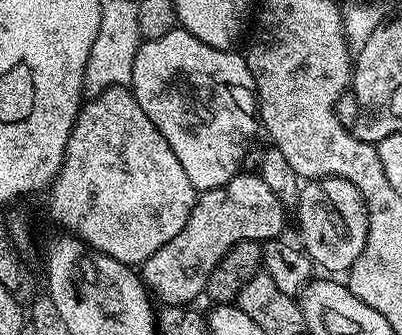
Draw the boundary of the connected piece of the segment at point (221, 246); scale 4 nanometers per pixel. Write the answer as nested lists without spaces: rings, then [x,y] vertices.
[[[259,173],[235,174],[226,184],[203,191],[197,197],[194,208],[190,212],[190,220],[186,220],[182,232],[178,232],[178,236],[174,236],[174,240],[170,240],[170,244],[162,244],[162,248],[158,248],[158,252],[154,252],[154,256],[150,256],[140,263],[138,273],[145,287],[154,294],[156,292],[157,299],[160,297],[168,306],[187,307],[189,304],[195,303],[192,301],[196,297],[201,297],[204,294],[204,285],[206,280],[210,280],[210,272],[214,272],[214,268],[218,268],[222,256],[226,256],[226,252],[230,252],[230,248],[234,248],[234,244],[239,242],[263,244],[281,237],[285,233],[283,231],[284,214],[286,214],[286,208],[281,204],[280,197],[270,190],[266,180],[262,180]]]

